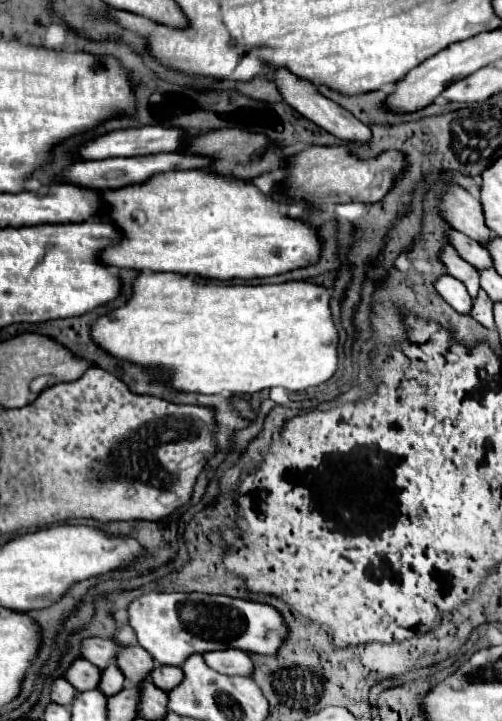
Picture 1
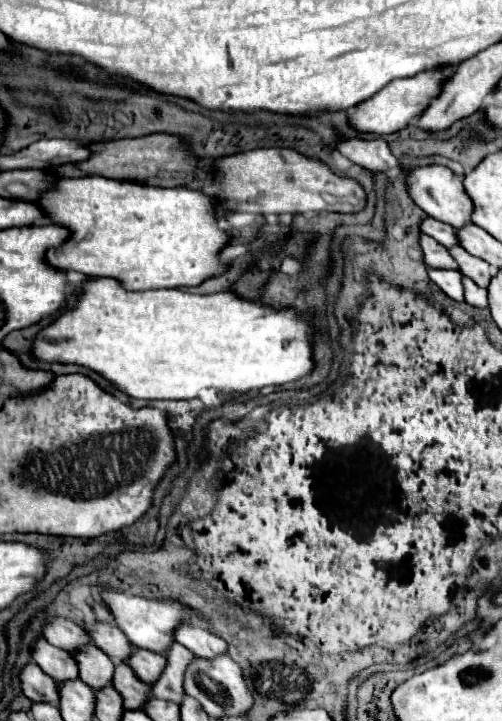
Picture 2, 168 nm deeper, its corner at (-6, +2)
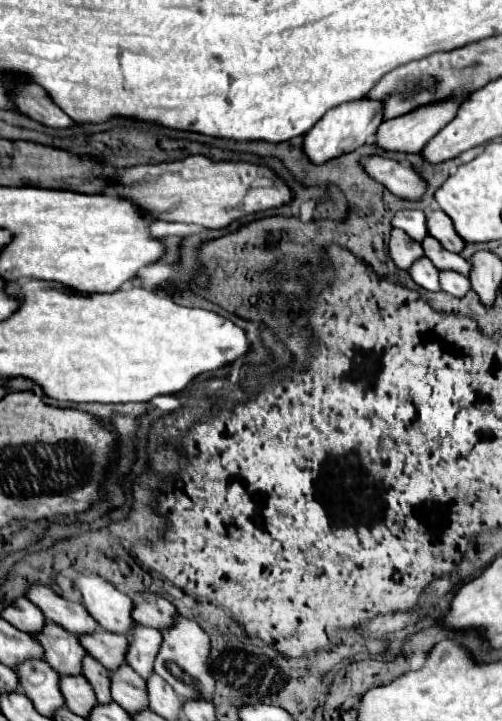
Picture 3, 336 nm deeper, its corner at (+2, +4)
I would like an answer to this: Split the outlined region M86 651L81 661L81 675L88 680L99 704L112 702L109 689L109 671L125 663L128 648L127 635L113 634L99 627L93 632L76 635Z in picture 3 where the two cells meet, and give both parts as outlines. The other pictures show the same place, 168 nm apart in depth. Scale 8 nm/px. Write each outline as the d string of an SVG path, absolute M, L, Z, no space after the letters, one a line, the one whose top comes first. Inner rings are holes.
M99 627L93 632L76 635L80 646L92 659L109 671L125 663L125 650L128 648L127 635L113 634Z
M90 655L84 656L81 661L81 675L88 680L93 688L93 694L99 704L112 702L109 689L109 670L92 659Z

